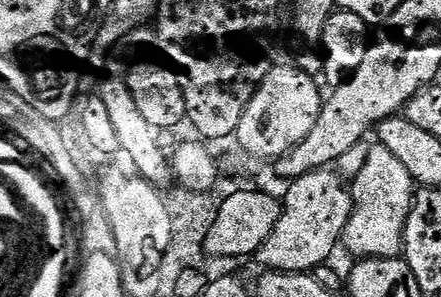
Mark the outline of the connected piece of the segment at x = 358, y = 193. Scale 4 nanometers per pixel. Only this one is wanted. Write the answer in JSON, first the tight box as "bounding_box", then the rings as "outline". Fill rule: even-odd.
{"bounding_box":[339,140,415,260],"outline":[[[362,140],[349,152],[344,152],[339,161],[339,173],[342,179],[353,178],[353,211],[343,235],[344,249],[353,253],[357,260],[398,257],[405,244],[407,216],[413,207],[415,183],[411,172],[407,172],[387,148],[373,144],[369,150],[368,141]]]}

